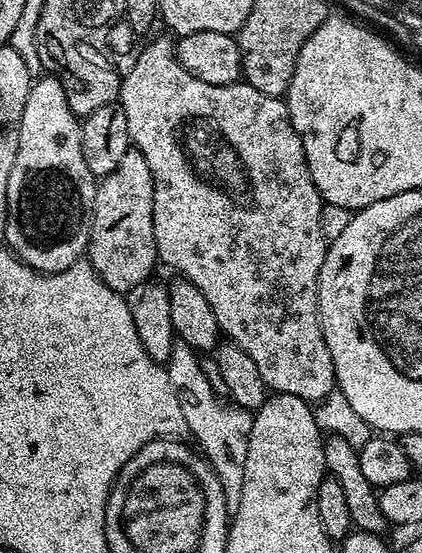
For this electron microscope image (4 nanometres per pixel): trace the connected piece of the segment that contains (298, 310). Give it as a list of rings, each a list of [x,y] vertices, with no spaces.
[[[153,40],[142,52],[140,49],[136,53],[129,73],[127,71],[124,73],[119,93],[119,103],[123,114],[127,117],[127,134],[132,147],[137,148],[139,154],[143,154],[143,158],[147,158],[147,166],[151,170],[153,225],[160,263],[170,264],[177,271],[178,277],[191,281],[203,292],[203,297],[207,298],[207,302],[211,304],[215,318],[218,320],[220,331],[232,343],[247,350],[247,354],[251,354],[255,366],[259,366],[259,374],[263,374],[266,389],[283,394],[295,394],[310,402],[326,400],[335,391],[337,375],[335,366],[331,362],[331,350],[327,350],[327,342],[323,338],[321,329],[321,319],[317,313],[319,270],[323,270],[323,258],[327,247],[321,225],[323,201],[311,178],[303,142],[291,122],[289,107],[286,106],[284,99],[263,94],[244,82],[227,86],[211,86],[211,82],[203,82],[195,73],[188,72],[182,66],[177,58],[174,41],[169,40]]]

